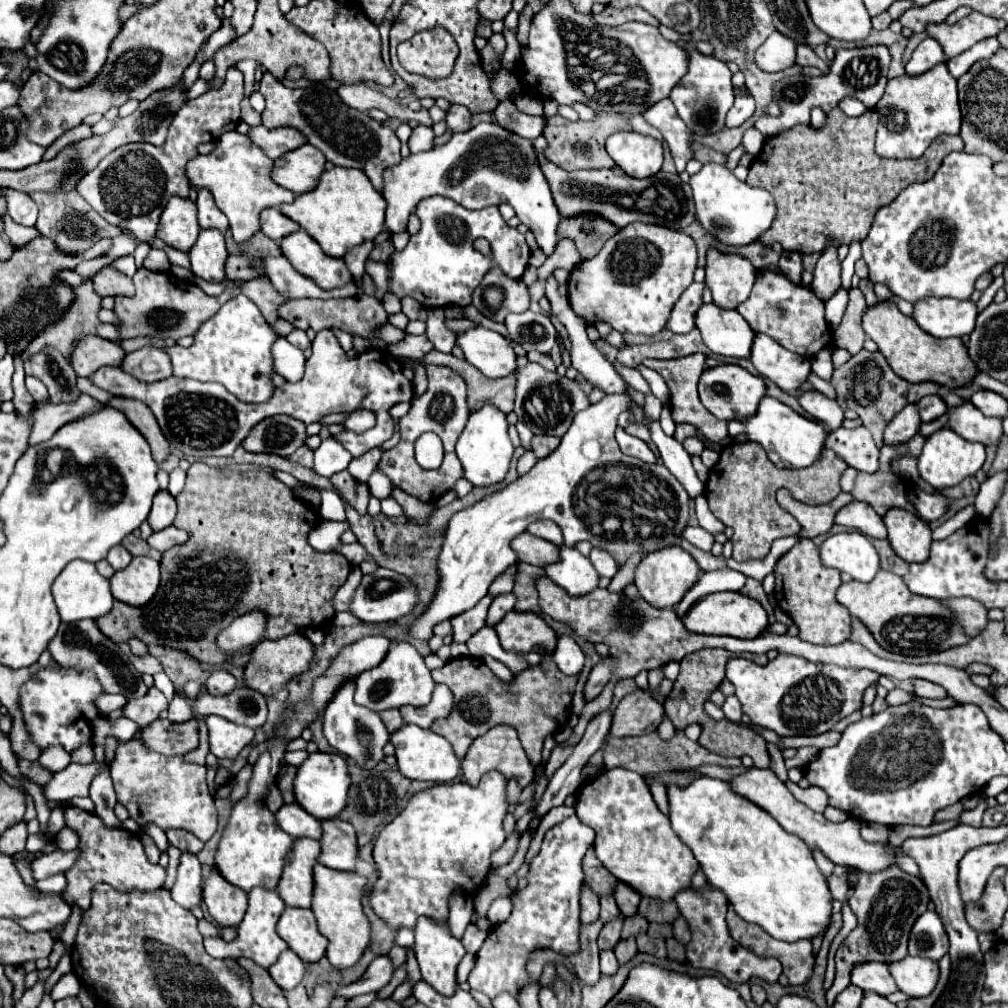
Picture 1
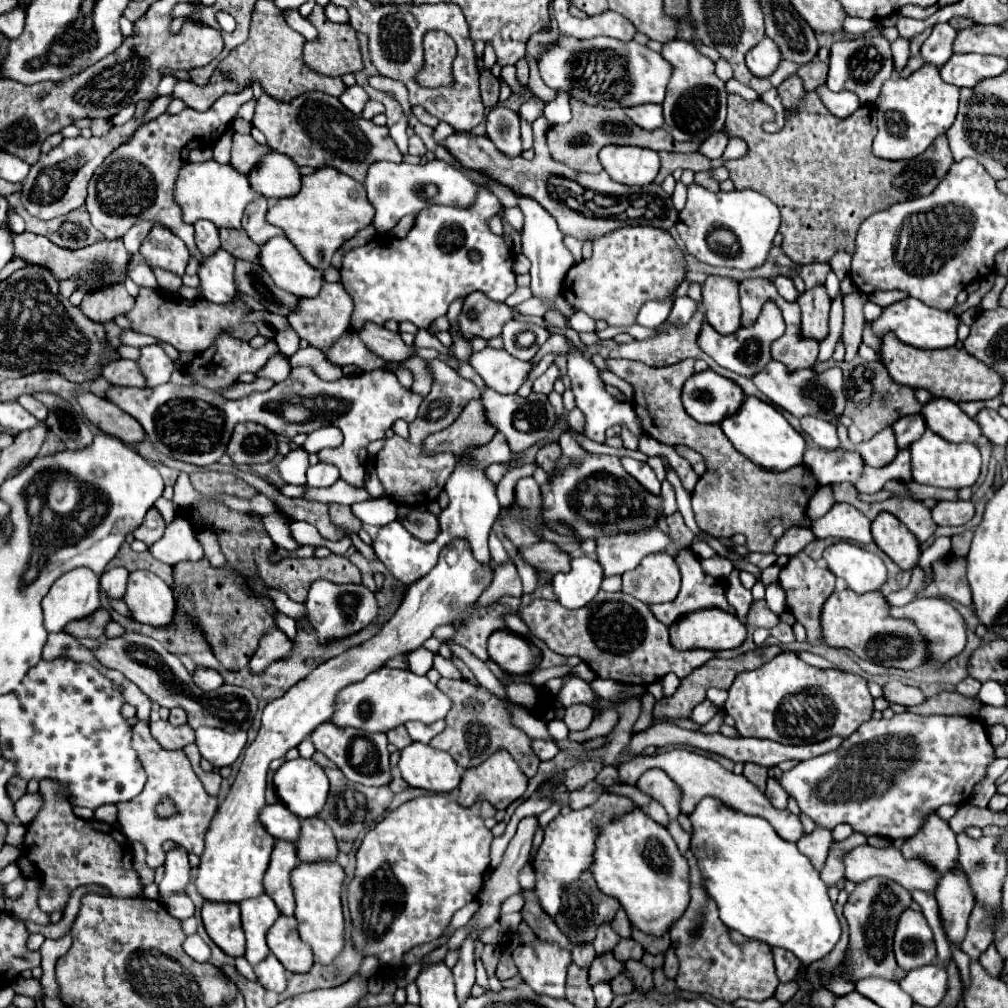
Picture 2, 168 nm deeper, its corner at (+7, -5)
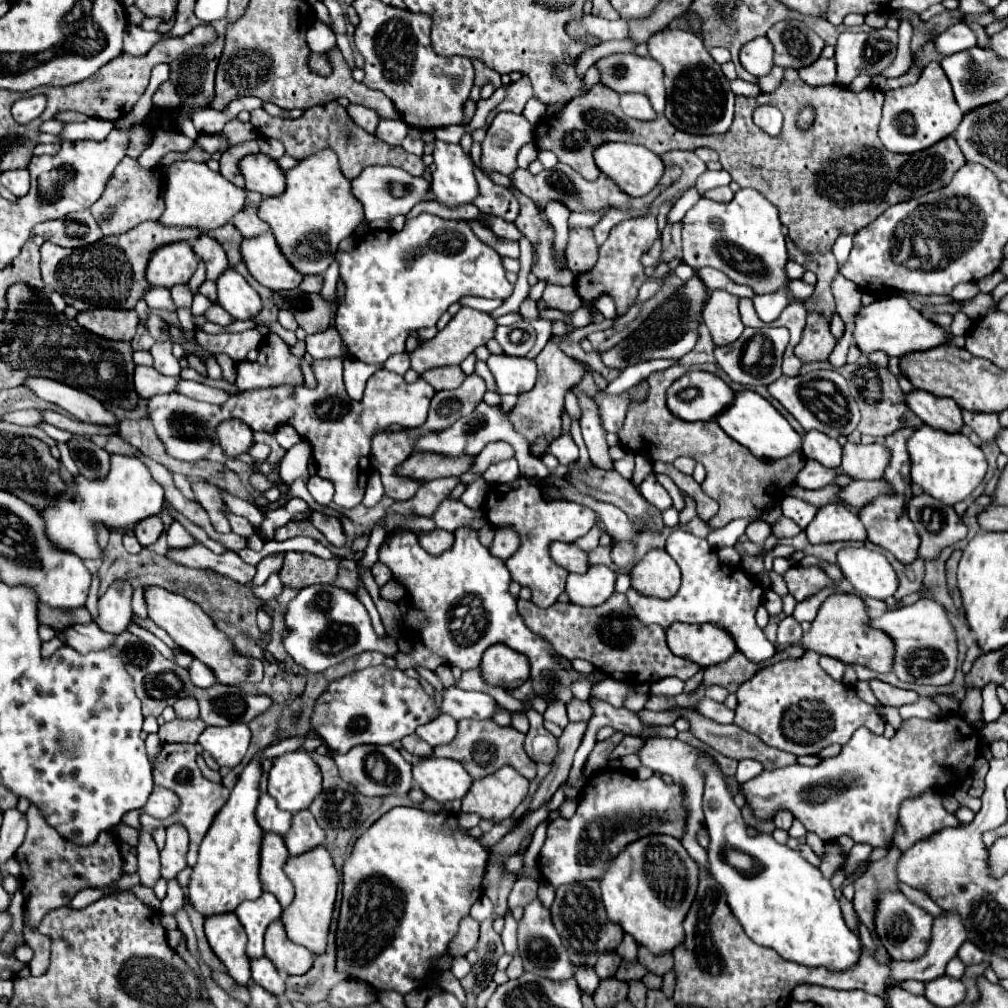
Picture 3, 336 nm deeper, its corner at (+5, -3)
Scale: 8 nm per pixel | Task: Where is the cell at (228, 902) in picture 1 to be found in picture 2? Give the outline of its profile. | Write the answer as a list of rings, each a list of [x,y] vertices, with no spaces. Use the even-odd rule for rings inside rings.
[[[204,902],[202,922],[212,942],[228,956],[240,958],[246,950],[246,938],[240,926],[238,904]]]

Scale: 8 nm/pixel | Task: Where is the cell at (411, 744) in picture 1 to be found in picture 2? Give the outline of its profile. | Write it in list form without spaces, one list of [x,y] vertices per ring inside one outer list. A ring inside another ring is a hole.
[[[412,742],[402,750],[398,768],[412,788],[422,788],[434,794],[450,794],[462,780],[458,764],[448,752],[434,750],[422,742]]]

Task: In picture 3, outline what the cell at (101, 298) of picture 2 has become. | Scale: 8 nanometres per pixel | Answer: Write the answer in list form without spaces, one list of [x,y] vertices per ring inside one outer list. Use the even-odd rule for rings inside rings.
[[[90,308],[78,312],[78,324],[94,334],[112,340],[130,340],[138,326],[136,310],[112,310],[112,308]]]

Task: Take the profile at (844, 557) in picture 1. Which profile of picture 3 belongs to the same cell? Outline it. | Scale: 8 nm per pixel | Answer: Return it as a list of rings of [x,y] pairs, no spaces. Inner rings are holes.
[[[846,546],[838,552],[836,564],[840,566],[844,578],[864,596],[886,600],[894,596],[898,588],[898,576],[884,554]]]

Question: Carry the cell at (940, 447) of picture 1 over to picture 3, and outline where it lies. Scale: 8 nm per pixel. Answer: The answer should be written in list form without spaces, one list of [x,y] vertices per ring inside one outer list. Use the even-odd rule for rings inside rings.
[[[924,424],[908,440],[908,452],[912,460],[912,482],[948,506],[968,498],[986,474],[984,452],[960,432],[946,434]]]

